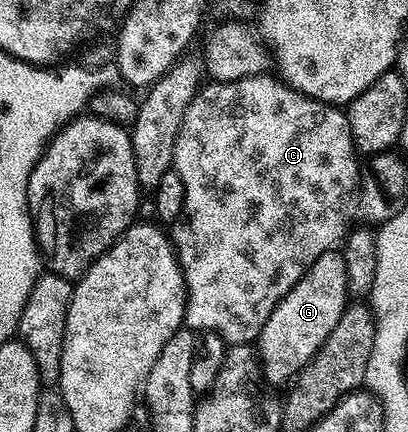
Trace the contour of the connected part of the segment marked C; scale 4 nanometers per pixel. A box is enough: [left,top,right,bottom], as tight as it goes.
[171,73,362,346]

